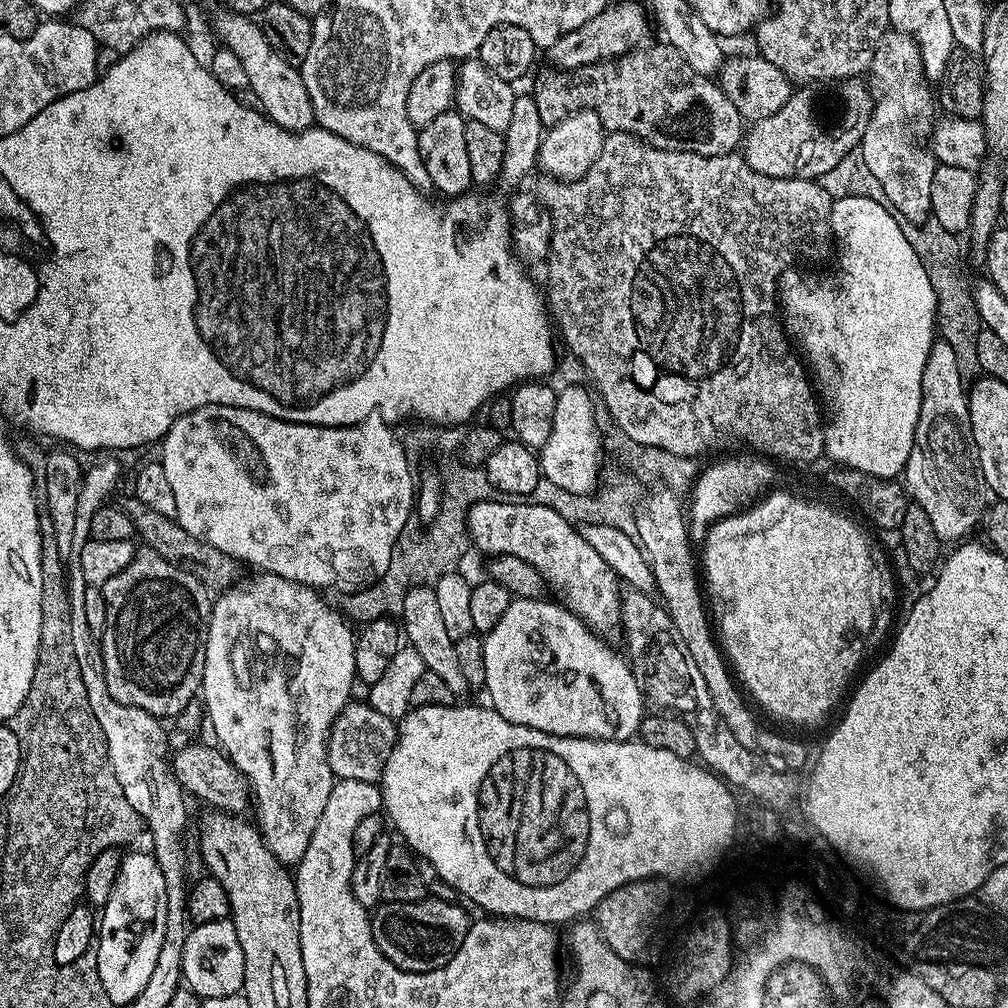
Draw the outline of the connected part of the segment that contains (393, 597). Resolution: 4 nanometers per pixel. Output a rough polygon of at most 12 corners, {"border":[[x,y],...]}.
{"border":[[492,484],[450,486],[430,531],[397,533],[378,582],[339,593],[339,611],[365,624],[399,615],[409,586],[459,571],[467,512]]}

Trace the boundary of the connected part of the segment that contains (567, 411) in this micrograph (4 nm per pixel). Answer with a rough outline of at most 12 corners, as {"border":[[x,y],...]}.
{"border":[[585,388],[559,389],[543,479],[595,493],[602,437]]}

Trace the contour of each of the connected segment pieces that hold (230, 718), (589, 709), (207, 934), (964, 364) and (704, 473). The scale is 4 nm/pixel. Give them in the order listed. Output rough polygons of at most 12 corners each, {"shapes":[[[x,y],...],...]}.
{"shapes":[[[260,572],[212,600],[202,700],[270,854],[334,783],[356,636]],[[512,599],[484,637],[502,718],[631,740],[632,668],[559,602]],[[231,919],[198,924],[183,983],[204,1000],[243,989],[242,942]],[[909,223],[936,291],[939,339],[965,382],[981,375],[982,323],[956,273],[957,233]],[[734,452],[699,471],[687,521],[693,545],[767,493],[771,459]]]}

